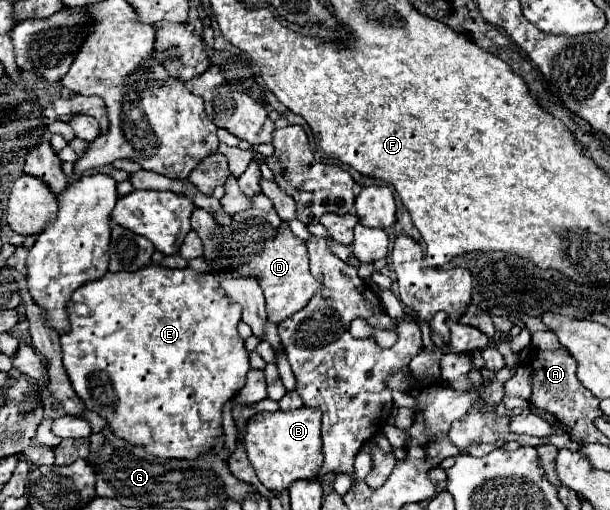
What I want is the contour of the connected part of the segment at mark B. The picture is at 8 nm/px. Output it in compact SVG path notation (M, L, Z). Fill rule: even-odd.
M300 407L294 411L256 413L248 427L244 447L248 461L256 469L262 485L274 493L286 491L298 479L316 479L322 467L322 437L320 437L322 411Z

